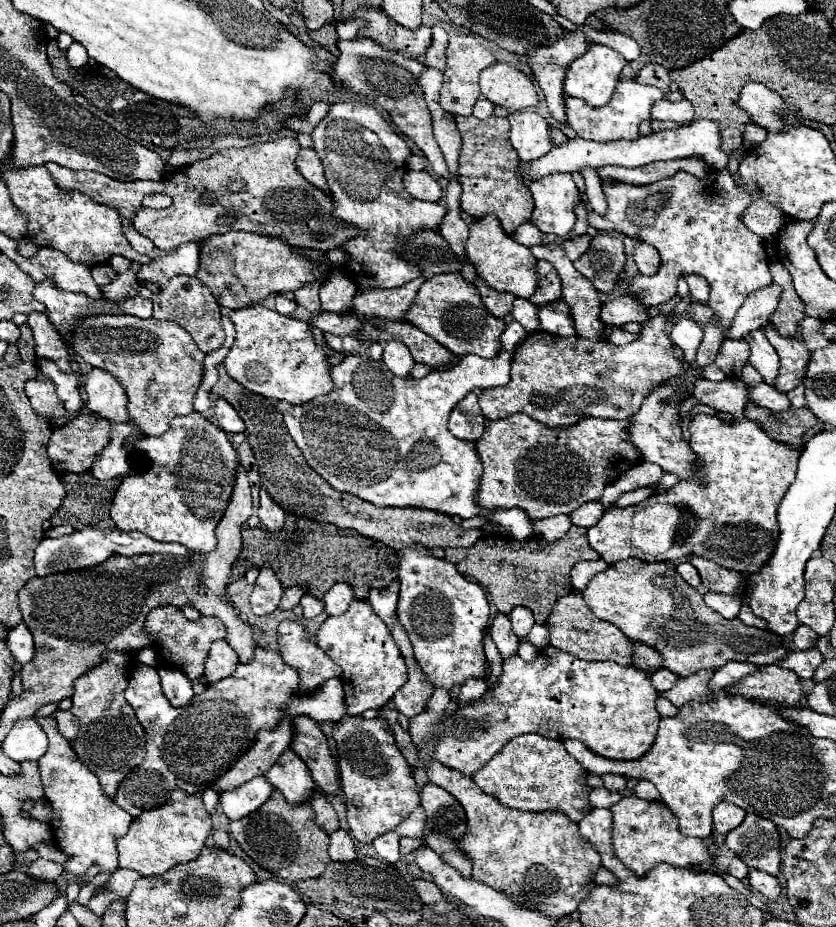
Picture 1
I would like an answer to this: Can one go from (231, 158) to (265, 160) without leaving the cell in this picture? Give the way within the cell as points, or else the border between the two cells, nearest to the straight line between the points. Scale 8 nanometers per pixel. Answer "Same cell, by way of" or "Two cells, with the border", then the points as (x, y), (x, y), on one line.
Same cell, by way of (249, 154)

